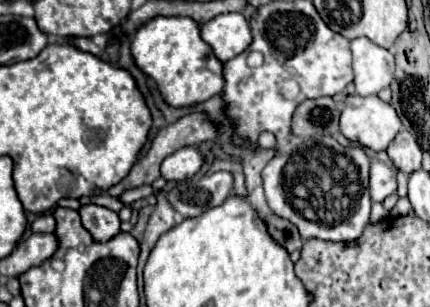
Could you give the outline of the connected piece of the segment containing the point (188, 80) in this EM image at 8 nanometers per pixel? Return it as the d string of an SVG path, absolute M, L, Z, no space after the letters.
M156 17L144 23L134 33L130 51L136 67L154 79L156 89L170 107L198 105L218 95L224 87L222 63L202 41L200 29L190 17Z

